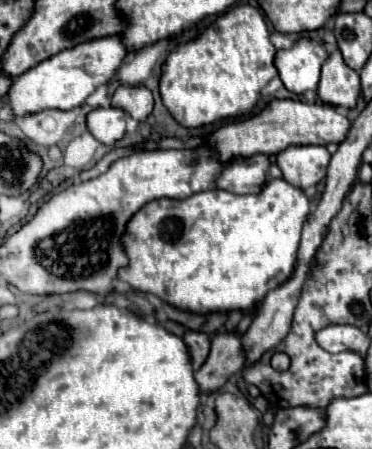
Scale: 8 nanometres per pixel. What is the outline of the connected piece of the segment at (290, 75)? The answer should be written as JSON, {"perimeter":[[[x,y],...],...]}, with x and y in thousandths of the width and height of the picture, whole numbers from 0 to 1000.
{"perimeter":[[[809,85],[788,98],[788,107],[745,116],[739,147],[777,205],[815,209],[825,200],[852,200],[863,143],[874,138],[879,116],[868,116],[863,129],[847,107],[847,94],[836,94],[831,85]]]}

